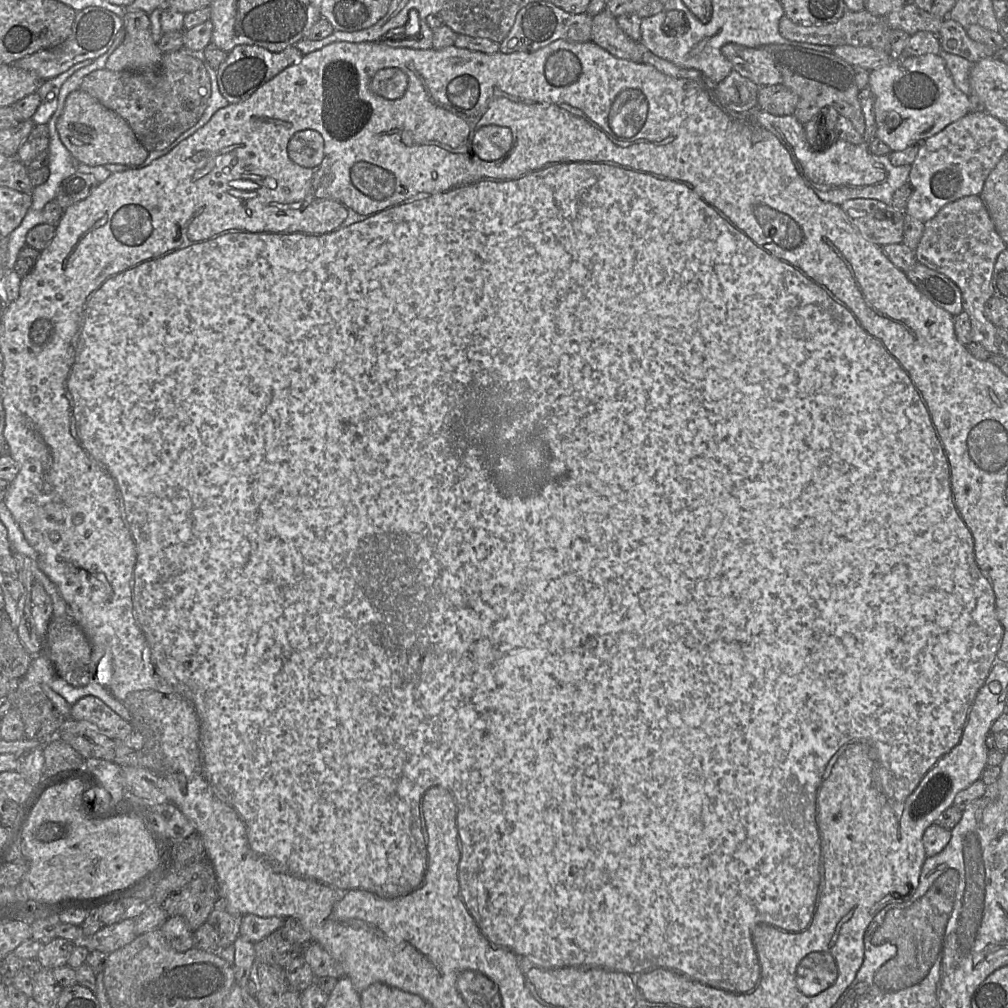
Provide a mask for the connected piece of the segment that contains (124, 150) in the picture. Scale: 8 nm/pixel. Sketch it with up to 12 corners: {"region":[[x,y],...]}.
{"region":[[80,88],[57,123],[79,164],[140,165],[129,124]]}

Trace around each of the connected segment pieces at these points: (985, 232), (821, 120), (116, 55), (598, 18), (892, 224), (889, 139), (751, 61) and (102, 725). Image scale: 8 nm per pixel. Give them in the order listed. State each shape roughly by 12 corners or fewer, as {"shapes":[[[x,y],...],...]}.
{"shapes":[[[981,196],[924,222],[919,263],[959,287],[972,342],[998,352],[985,305],[1007,244]],[[827,106],[804,125],[815,151],[836,142],[838,111]],[[127,12],[105,69],[158,74],[149,15]],[[607,10],[592,17],[591,41],[613,56],[643,63],[647,50]],[[880,200],[840,206],[867,240],[902,243],[904,211]],[[939,54],[870,71],[892,151],[970,112]],[[727,43],[733,70],[759,87],[782,83],[763,49]],[[95,696],[71,705],[70,718],[90,722],[116,741],[134,731]]]}

